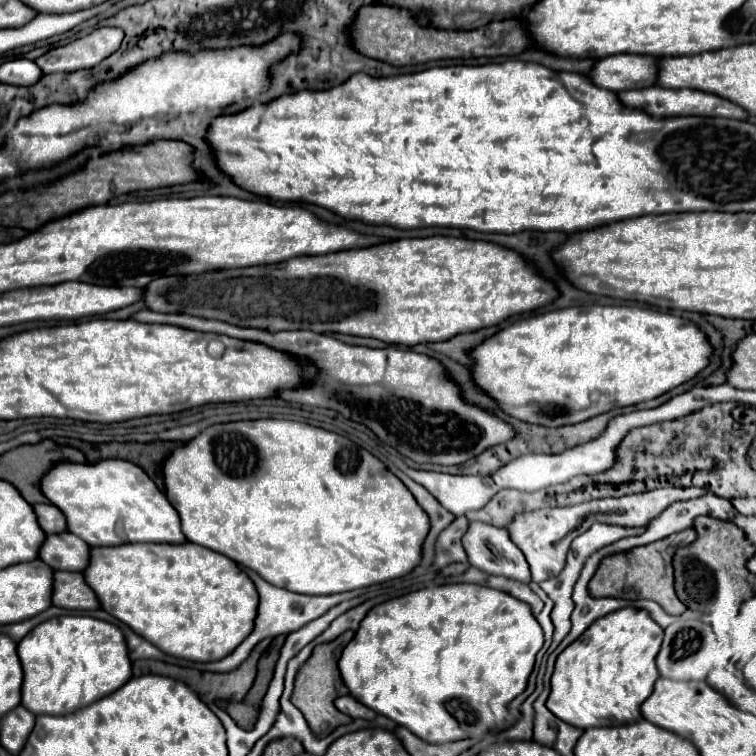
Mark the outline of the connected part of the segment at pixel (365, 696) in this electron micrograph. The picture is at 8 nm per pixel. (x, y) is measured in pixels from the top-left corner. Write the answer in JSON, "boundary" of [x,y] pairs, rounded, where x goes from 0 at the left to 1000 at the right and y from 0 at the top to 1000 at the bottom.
{"boundary":[[[586,772],[541,783],[493,802],[470,844],[448,870],[448,889],[478,931],[541,963],[560,979],[599,981],[639,974],[652,950],[671,947],[671,931],[687,921],[718,854],[718,833],[697,796],[636,772]]]}

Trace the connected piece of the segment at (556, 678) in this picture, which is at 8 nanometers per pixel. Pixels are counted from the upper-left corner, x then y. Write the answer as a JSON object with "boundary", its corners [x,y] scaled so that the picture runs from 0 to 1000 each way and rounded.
{"boundary":[[[821,804],[787,820],[734,873],[724,937],[763,963],[813,960],[848,952],[848,931],[872,897],[866,868],[877,849],[877,831],[853,807]]]}

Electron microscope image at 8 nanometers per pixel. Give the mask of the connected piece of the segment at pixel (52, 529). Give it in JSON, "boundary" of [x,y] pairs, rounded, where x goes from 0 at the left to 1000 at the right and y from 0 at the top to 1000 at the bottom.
{"boundary":[[[46,667],[44,675],[46,675],[46,683],[49,683],[52,696],[57,698],[57,704],[62,704],[62,706],[78,706],[78,704],[89,701],[86,683],[78,680],[70,667]]]}

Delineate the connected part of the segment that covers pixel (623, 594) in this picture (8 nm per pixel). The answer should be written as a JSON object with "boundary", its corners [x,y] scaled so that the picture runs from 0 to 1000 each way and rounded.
{"boundary":[[[909,698],[903,704],[888,706],[885,712],[877,712],[872,717],[861,717],[853,722],[835,725],[829,730],[808,733],[795,741],[787,762],[779,770],[782,788],[813,788],[813,791],[829,791],[829,794],[845,794],[858,791],[866,794],[880,810],[885,812],[901,812],[906,810],[903,796],[896,791],[890,778],[890,733],[898,722],[909,722],[922,712],[922,704],[917,698]]]}

